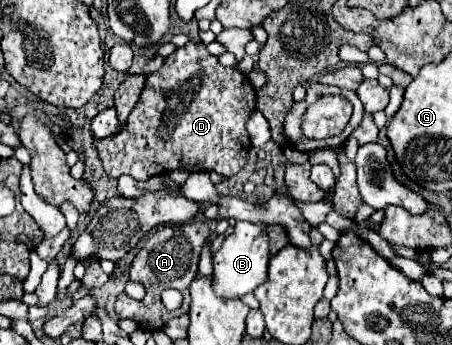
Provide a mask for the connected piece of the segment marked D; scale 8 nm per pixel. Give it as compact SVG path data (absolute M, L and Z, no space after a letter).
M189 42L187 46L177 48L171 56L167 56L161 70L147 76L145 88L135 108L127 116L123 130L103 140L95 139L93 146L99 150L105 172L113 178L129 174L135 180L147 180L151 176L159 176L177 168L185 168L189 172L215 170L221 176L233 176L245 164L247 152L251 148L245 124L253 110L255 90L249 78L233 68L221 66L217 56L211 56L203 44Z

